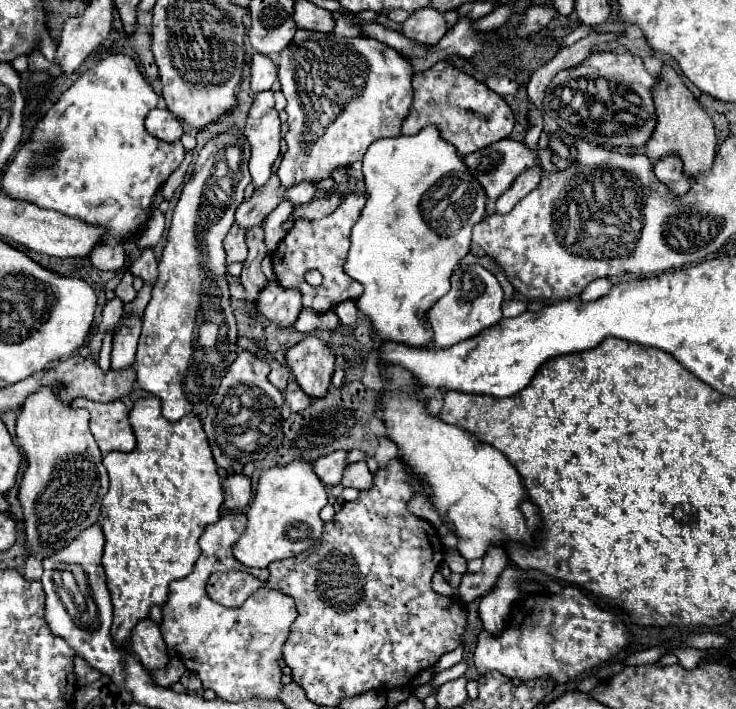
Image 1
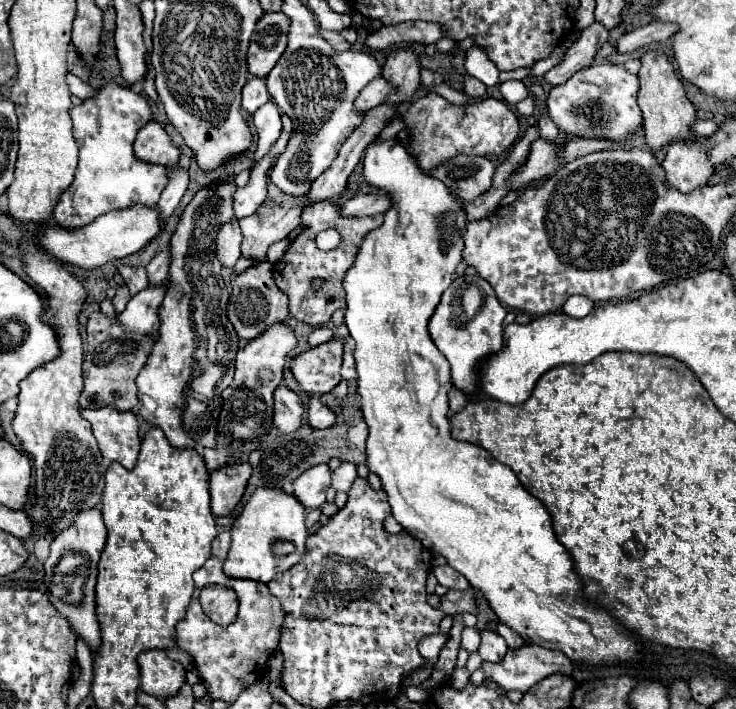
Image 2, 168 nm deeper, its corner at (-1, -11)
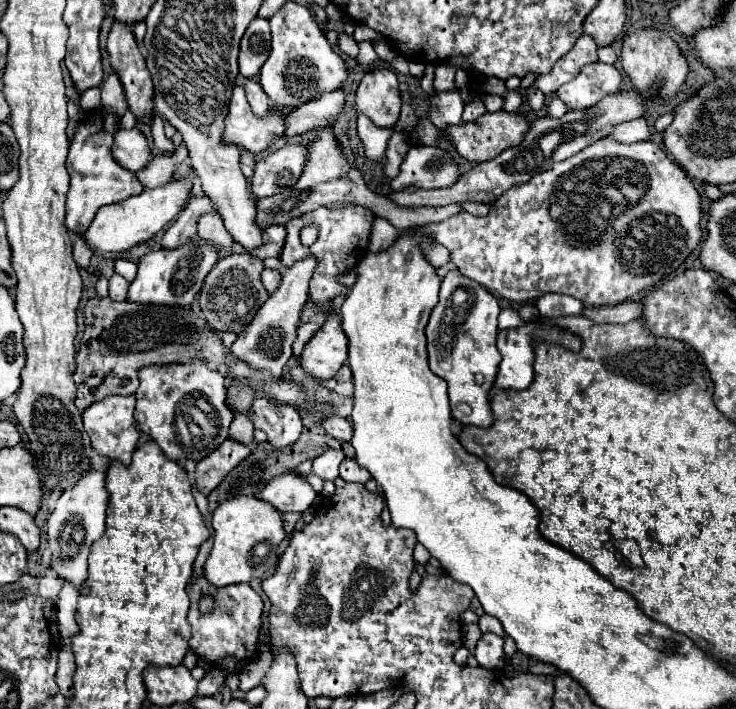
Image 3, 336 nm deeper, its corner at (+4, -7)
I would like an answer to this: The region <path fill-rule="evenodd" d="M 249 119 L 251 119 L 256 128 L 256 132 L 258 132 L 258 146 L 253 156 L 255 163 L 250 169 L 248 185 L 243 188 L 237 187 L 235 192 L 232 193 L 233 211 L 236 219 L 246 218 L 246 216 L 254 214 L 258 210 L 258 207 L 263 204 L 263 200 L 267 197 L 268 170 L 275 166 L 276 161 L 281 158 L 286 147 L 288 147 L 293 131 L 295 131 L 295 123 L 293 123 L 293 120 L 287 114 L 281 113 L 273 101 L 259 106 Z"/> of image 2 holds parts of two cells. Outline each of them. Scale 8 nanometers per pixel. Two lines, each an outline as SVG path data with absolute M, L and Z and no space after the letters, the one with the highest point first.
M271 101L259 106L254 114L249 117L256 128L256 132L258 132L258 146L253 156L254 162L261 160L270 151L270 147L274 145L274 142L278 140L282 131L280 116L281 111L279 111L275 102Z
M281 113L282 131L278 140L270 147L261 160L254 163L250 169L250 180L243 188L237 187L232 193L233 211L236 219L246 218L258 210L267 197L268 170L275 166L288 147L289 140L295 131L295 123L284 113Z

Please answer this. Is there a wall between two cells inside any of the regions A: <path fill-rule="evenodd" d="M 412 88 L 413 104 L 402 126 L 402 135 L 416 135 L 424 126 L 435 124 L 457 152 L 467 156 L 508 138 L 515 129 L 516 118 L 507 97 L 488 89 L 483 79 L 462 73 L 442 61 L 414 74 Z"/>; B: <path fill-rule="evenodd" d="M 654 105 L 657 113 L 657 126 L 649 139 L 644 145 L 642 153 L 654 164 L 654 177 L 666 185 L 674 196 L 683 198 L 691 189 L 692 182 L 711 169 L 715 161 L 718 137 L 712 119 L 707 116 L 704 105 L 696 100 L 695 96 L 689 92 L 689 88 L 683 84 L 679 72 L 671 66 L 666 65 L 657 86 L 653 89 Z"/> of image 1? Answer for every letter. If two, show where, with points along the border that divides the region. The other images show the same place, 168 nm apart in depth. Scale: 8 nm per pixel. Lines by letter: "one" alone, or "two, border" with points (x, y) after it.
A: one
B: two, border (653, 163), (664, 156), (674, 155), (681, 162), (681, 172), (691, 182)

